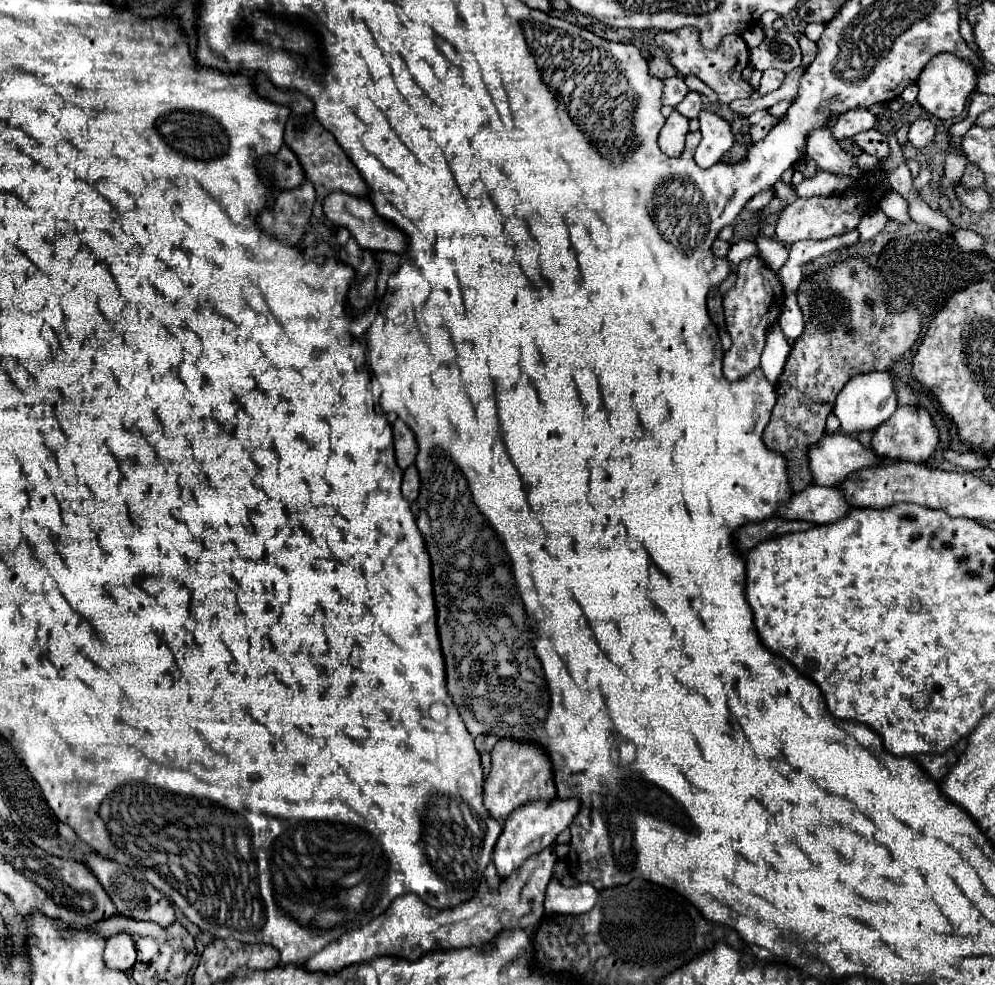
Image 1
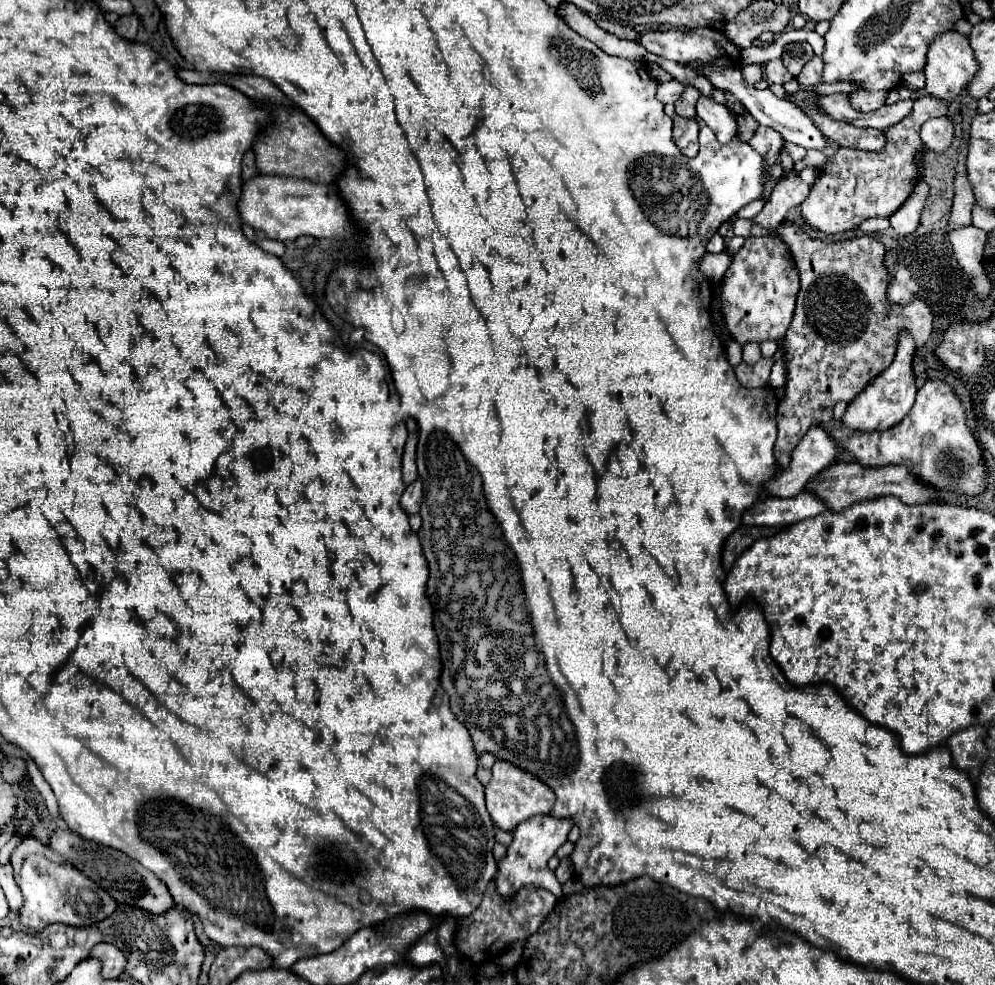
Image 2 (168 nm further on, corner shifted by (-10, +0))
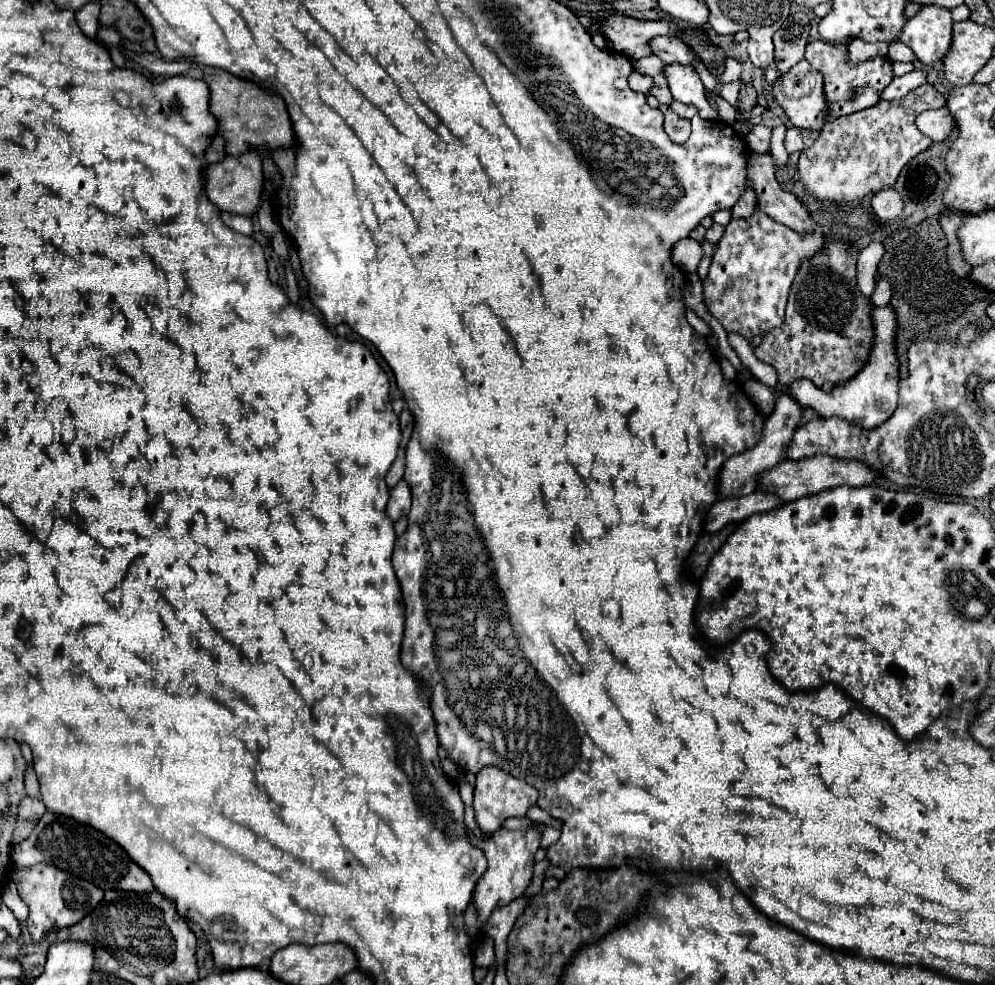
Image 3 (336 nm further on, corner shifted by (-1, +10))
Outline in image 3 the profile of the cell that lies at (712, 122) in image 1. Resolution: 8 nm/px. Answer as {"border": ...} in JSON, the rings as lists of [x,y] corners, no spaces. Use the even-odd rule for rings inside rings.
{"border":[[[666,65],[666,79],[676,101],[694,105],[702,119],[718,119],[716,109],[712,109],[704,95],[704,85],[696,69],[684,65]]]}

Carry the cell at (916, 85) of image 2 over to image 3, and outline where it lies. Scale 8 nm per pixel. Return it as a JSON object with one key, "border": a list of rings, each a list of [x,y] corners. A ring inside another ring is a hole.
{"border":[[[896,41],[888,47],[888,55],[890,61],[902,61],[902,63],[914,63],[916,55],[912,53],[912,49],[908,45],[904,45],[902,41]]]}

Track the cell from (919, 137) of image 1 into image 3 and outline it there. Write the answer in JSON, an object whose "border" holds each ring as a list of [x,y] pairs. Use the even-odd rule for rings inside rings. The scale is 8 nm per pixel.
{"border":[[[942,107],[942,109],[920,113],[916,117],[916,125],[934,143],[940,143],[940,141],[944,141],[950,135],[950,131],[954,127],[954,119],[952,119],[950,111],[946,107]]]}

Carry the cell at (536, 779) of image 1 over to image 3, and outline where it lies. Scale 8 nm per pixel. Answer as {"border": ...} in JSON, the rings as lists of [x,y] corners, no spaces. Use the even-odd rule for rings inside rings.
{"border":[[[484,767],[476,775],[476,789],[474,789],[474,811],[476,821],[484,833],[494,833],[502,827],[502,821],[508,817],[526,817],[528,809],[536,805],[538,793],[528,783],[512,777],[510,773],[504,773],[496,767]]]}

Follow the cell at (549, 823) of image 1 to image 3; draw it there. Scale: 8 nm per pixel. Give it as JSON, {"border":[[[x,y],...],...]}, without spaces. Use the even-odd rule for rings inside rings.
{"border":[[[530,827],[524,831],[508,831],[508,829],[498,829],[496,833],[492,833],[490,839],[477,838],[470,829],[467,829],[470,842],[476,847],[482,847],[482,851],[486,853],[488,859],[488,869],[486,873],[480,877],[476,891],[474,891],[474,903],[476,909],[480,913],[480,921],[486,921],[488,915],[500,907],[500,905],[508,905],[508,901],[514,901],[516,897],[520,897],[528,885],[532,883],[532,873],[534,873],[534,853],[540,847],[540,837],[542,831],[538,827]]]}

